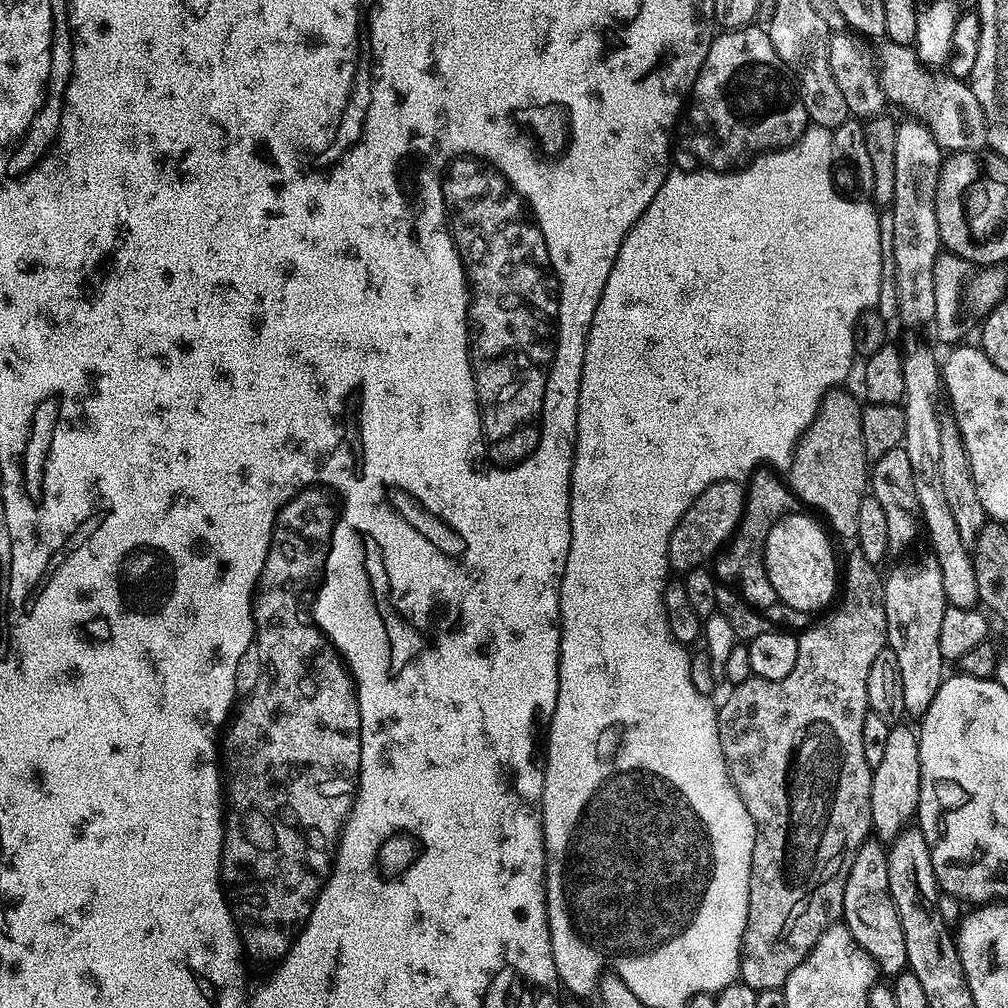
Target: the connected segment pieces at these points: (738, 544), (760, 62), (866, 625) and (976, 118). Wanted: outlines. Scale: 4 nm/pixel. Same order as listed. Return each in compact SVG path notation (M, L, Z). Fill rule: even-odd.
M761 466L747 477L744 494L744 516L731 540L724 545L722 551L715 557L714 575L717 581L723 582L727 587L736 589L741 598L757 610L777 607L778 601L774 585L770 582L770 574L766 574L764 561L764 547L766 538L782 517L790 512L797 511L798 497L787 483L784 484L776 476L771 467Z
M756 27L724 30L713 39L686 104L686 120L688 116L688 124L692 127L688 132L688 148L700 163L697 165L713 172L736 170L765 152L789 148L810 127L808 111L793 69L778 58L767 31Z
M852 550L852 553L848 556L848 561L843 561L842 564L842 595L839 597L838 605L840 604L840 609L837 612L829 611L827 614L821 615L819 617L820 620L817 624L812 624L808 629L805 630L804 633L799 633L798 636L798 662L794 662L794 670L790 670L790 674L786 674L786 678L782 678L781 680L767 680L766 678L758 678L757 676L751 676L746 682L742 682L741 684L735 685L731 689L732 693L729 694L728 697L724 700L724 705L721 703L719 705L717 714L716 714L716 725L718 726L718 738L722 742L722 754L726 758L726 766L728 767L728 773L733 776L735 772L740 772L740 770L782 770L782 774L784 774L784 798L786 798L786 838L782 838L782 842L786 842L784 844L784 850L786 852L754 852L752 855L752 869L750 870L750 898L748 899L748 917L746 918L746 930L744 931L744 937L742 938L742 942L740 943L740 975L739 979L746 986L750 986L755 992L765 992L766 990L774 990L775 988L783 989L784 983L786 982L786 978L790 978L790 974L794 970L794 966L798 966L803 960L806 958L806 954L810 954L810 950L812 947L818 942L818 930L820 926L810 926L810 922L808 920L800 920L800 916L798 914L804 914L804 912L800 912L800 898L806 894L806 890L814 884L814 880L818 878L818 874L820 874L820 870L824 868L824 864L826 864L826 860L832 856L832 854L836 854L838 852L838 848L840 848L840 844L844 844L846 840L848 840L848 846L854 846L856 844L859 848L862 847L865 840L869 839L870 833L873 831L872 826L872 815L870 814L870 790L872 789L872 767L866 762L866 754L862 754L862 718L866 718L866 714L869 712L868 706L868 695L866 694L866 678L870 678L870 666L874 666L874 658L878 658L878 654L884 649L884 647L888 643L888 627L886 626L886 606L884 605L884 581L882 579L881 569L877 567L877 565L871 564L870 561L863 554L860 553L859 550ZM774 858L792 858L792 864L794 864L794 870L798 870L798 872L792 872L792 888L790 886L786 886L786 884L782 884L782 876L780 876L780 872L774 872L774 868L772 868L772 862L774 862Z
M885 39L878 52L878 71L884 99L889 105L897 104L909 112L909 117L925 124L934 134L941 149L949 153L980 150L988 142L988 123L984 120L984 111L974 98L971 87L963 80L941 74L924 64L916 53L915 47L895 44Z

